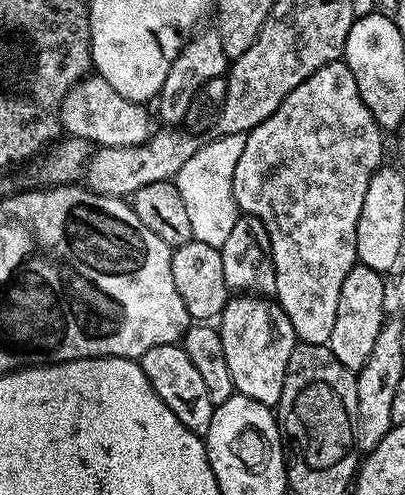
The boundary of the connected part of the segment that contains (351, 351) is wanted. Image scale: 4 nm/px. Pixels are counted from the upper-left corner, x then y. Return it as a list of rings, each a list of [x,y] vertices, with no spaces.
[[[357,263],[343,278],[343,290],[339,290],[339,310],[335,310],[335,330],[331,330],[328,346],[354,374],[371,358],[371,350],[375,346],[375,338],[379,338],[379,330],[385,324],[387,314],[383,310],[383,286],[385,276],[371,270],[363,263]]]

